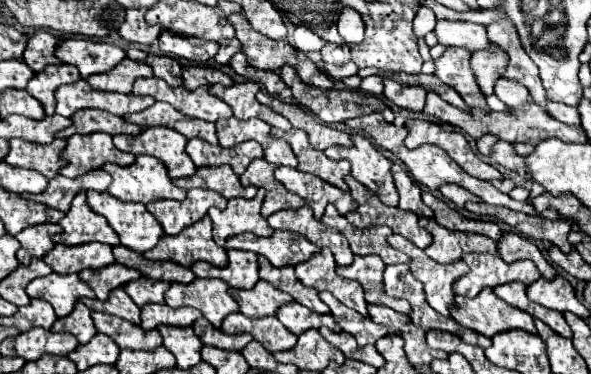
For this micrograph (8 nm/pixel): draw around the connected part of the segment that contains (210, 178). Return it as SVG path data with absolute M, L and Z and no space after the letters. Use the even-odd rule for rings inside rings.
M210 166L210 168L198 168L194 176L178 178L174 180L178 188L190 190L190 188L208 188L218 194L222 194L226 200L230 198L254 198L256 186L244 188L240 184L240 178L230 170L230 166Z

